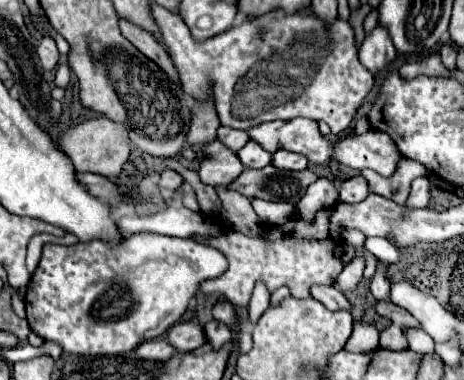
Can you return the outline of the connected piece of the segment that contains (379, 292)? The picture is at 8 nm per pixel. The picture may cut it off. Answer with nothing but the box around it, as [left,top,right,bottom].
[370,258,390,300]

